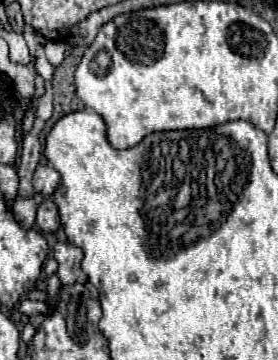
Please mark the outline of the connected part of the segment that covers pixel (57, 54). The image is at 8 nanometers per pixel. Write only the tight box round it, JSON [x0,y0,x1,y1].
[45,40,65,66]

